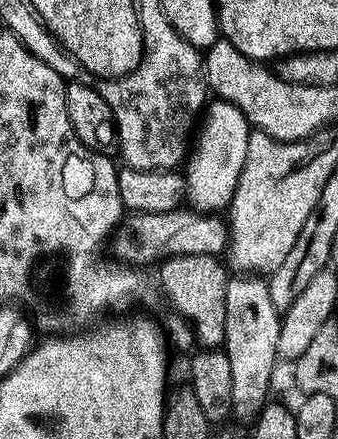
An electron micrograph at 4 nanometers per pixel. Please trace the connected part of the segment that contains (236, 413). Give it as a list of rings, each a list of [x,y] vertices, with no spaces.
[[[238,274],[227,279],[224,310],[224,351],[232,369],[230,411],[233,419],[253,422],[268,403],[266,395],[270,392],[274,364],[279,363],[276,338],[280,338],[280,314],[276,306],[272,306],[269,283],[254,274]]]

